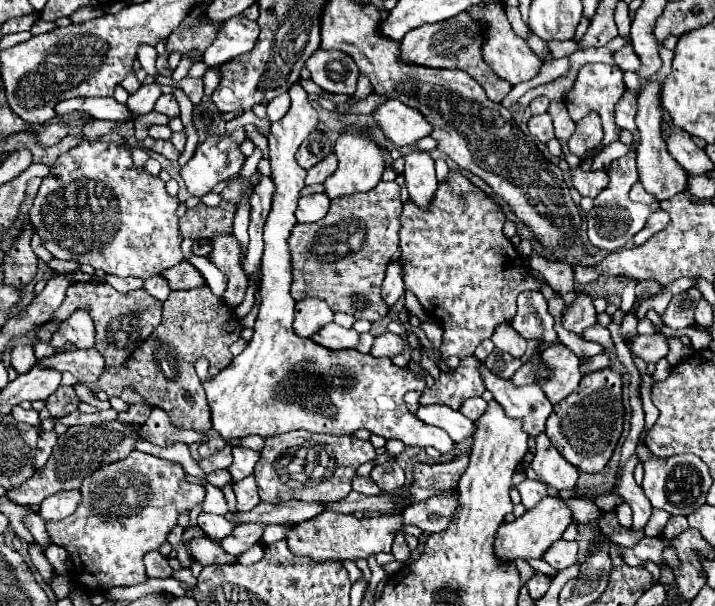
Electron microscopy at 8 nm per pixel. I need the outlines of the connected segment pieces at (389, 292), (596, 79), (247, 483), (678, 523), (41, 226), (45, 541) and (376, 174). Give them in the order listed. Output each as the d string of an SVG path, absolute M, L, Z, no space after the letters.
M394 259L386 269L386 279L382 285L382 297L388 305L394 305L400 295L404 295L404 281L402 281L402 263Z
M588 63L588 65L584 65L584 67L580 69L580 73L578 73L578 77L576 77L576 81L574 81L572 91L566 95L566 107L568 107L568 113L570 113L570 117L572 117L574 121L578 121L578 119L582 119L582 117L586 117L586 115L590 115L590 113L594 111L594 113L600 115L602 125L604 125L604 139L602 139L602 143L594 149L594 153L582 161L582 165L580 165L582 171L590 171L590 165L592 165L592 161L596 159L596 155L602 151L602 147L606 147L606 145L610 145L610 143L614 143L614 141L620 139L622 129L614 123L614 119L616 119L614 111L616 111L616 105L618 105L618 101L622 99L624 91L626 91L626 87L624 87L622 71L620 71L620 69L614 69L614 67L604 65L604 63Z
M248 475L242 481L236 481L232 485L234 495L238 499L238 511L250 511L260 499L258 499L258 489L256 489L256 481L252 475Z
M672 517L670 521L668 521L668 525L664 527L664 537L668 539L668 541L674 541L674 537L678 537L682 531L686 531L688 529L688 521L686 521L686 517Z
M84 141L68 153L62 153L50 175L42 179L30 209L30 221L42 237L44 247L56 259L88 263L94 269L102 269L116 277L148 279L184 261L180 251L182 237L176 233L176 207L178 197L170 197L166 193L164 181L160 177L152 177L142 167L134 167L130 153L122 145L108 141Z
M30 513L30 515L26 517L26 527L28 527L28 531L32 533L32 537L36 539L36 543L38 543L42 549L46 549L46 547L52 545L52 539L48 537L44 519L42 519L38 513Z
M350 127L348 133L342 133L334 145L334 153L338 157L338 169L324 181L324 193L334 201L340 199L344 195L352 195L352 193L366 193L372 191L382 177L382 171L386 169L382 153L378 149L378 145L362 135L358 129Z

